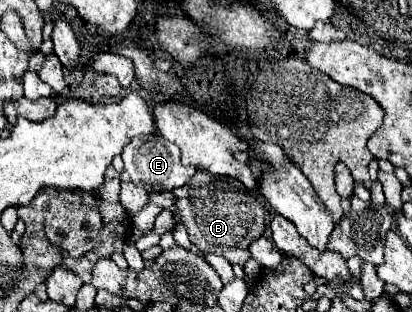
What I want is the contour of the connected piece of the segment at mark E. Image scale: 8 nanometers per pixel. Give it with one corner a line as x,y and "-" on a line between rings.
156,133
134,137
132,143
124,147
122,159
124,159
124,169
130,175
132,183
136,187
146,189
148,193
154,193
154,191
172,191
176,187
182,187
182,183
186,183
186,179
190,179
196,173
194,167
186,167
186,165
180,163
180,151
178,151
178,147
174,143
164,141

